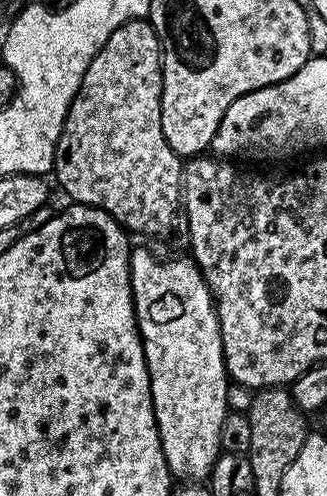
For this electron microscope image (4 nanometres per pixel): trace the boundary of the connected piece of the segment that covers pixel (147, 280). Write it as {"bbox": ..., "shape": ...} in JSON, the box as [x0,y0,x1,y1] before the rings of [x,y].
{"bbox":[130,250,228,480],"shape":[[[150,250],[130,251],[130,287],[134,297],[134,314],[138,317],[138,334],[142,337],[142,347],[146,357],[146,367],[150,377],[150,391],[152,392],[152,404],[154,405],[154,415],[158,425],[158,435],[160,444],[164,448],[164,460],[168,464],[171,475],[178,480],[206,480],[209,479],[212,468],[216,464],[219,454],[222,453],[220,444],[220,428],[224,428],[224,420],[228,413],[228,403],[226,400],[226,385],[228,375],[226,372],[226,361],[222,351],[222,333],[218,323],[218,313],[214,311],[214,297],[210,294],[208,284],[202,279],[202,273],[194,263],[193,257],[186,258],[157,258]]]}

